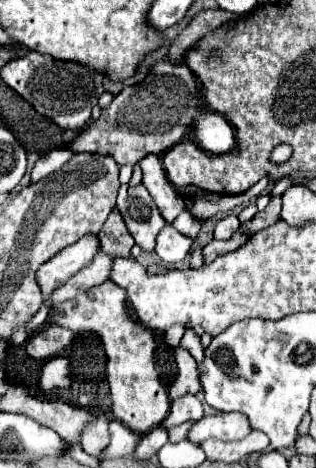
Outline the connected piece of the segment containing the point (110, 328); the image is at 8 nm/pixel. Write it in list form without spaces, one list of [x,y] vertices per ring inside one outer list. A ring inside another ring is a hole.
[[[105,281],[71,301],[55,305],[55,321],[61,327],[67,327],[77,333],[97,333],[103,341],[107,353],[107,381],[111,387],[111,413],[125,427],[135,429],[135,433],[147,433],[149,429],[161,425],[161,421],[169,415],[169,395],[161,385],[159,375],[155,371],[155,339],[151,330],[145,329],[141,323],[133,321],[125,311],[127,297],[125,289],[113,285],[113,281]]]

